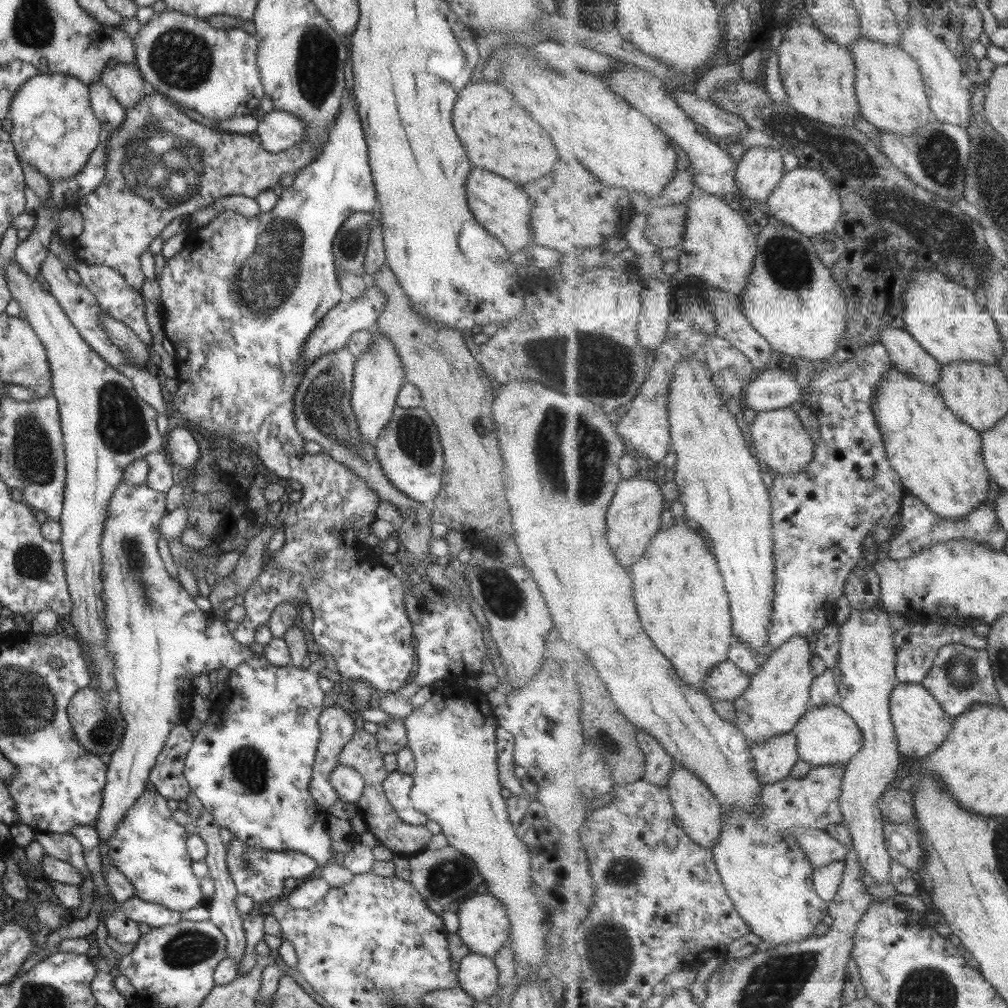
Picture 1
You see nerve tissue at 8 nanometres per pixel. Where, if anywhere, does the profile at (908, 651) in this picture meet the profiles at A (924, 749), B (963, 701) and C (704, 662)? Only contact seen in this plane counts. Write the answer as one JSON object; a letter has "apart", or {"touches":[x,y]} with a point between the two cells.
{"A":{"touches":[910,682]},"B":{"touches":[948,643]},"C":"apart"}

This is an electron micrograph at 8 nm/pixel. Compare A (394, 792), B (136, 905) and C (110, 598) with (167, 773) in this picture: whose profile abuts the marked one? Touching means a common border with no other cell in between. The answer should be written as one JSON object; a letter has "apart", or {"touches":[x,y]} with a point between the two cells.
{"A":"apart","B":"apart","C":{"touches":[162,747]}}

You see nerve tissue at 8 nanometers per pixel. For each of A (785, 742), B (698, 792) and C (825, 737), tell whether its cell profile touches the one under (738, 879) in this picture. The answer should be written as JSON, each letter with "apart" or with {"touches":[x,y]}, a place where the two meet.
{"A":{"touches":[777,781]},"B":{"touches":[720,832]},"C":{"touches":[829,764]}}

